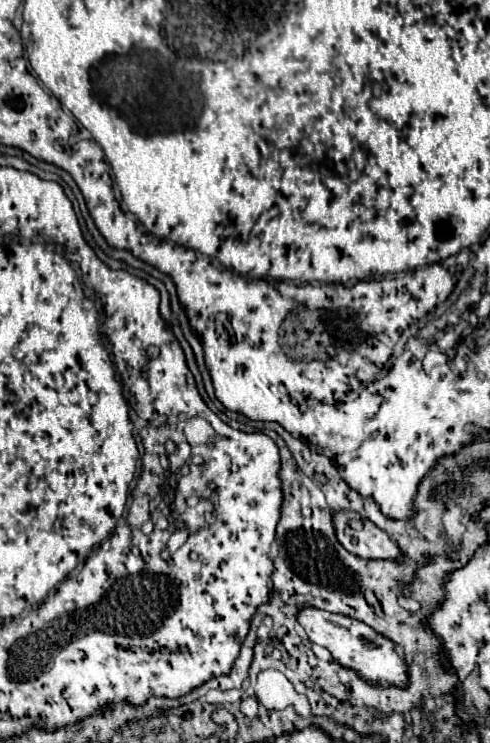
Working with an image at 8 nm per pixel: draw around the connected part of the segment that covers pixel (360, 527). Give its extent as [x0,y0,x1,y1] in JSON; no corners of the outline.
[333,511,403,561]

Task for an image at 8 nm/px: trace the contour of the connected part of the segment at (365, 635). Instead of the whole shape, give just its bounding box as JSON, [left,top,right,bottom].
[299,607,409,689]

